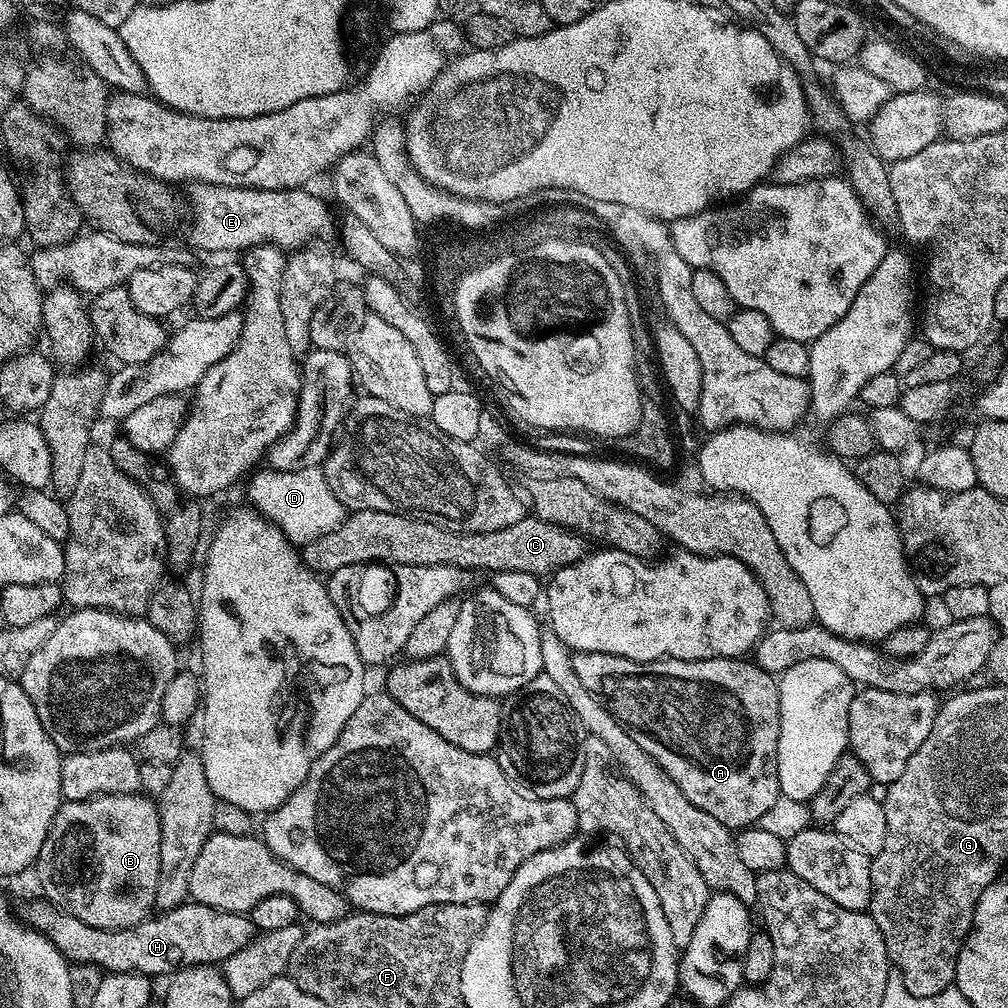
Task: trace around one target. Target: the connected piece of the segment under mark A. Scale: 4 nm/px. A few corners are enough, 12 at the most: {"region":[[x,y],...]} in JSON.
{"region":[[578,652],[582,686],[729,830],[780,799],[773,673]]}

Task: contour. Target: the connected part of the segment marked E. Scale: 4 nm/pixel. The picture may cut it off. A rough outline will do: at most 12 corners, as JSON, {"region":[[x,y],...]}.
{"region":[[187,185],[191,247],[300,250],[333,231],[303,187]]}

